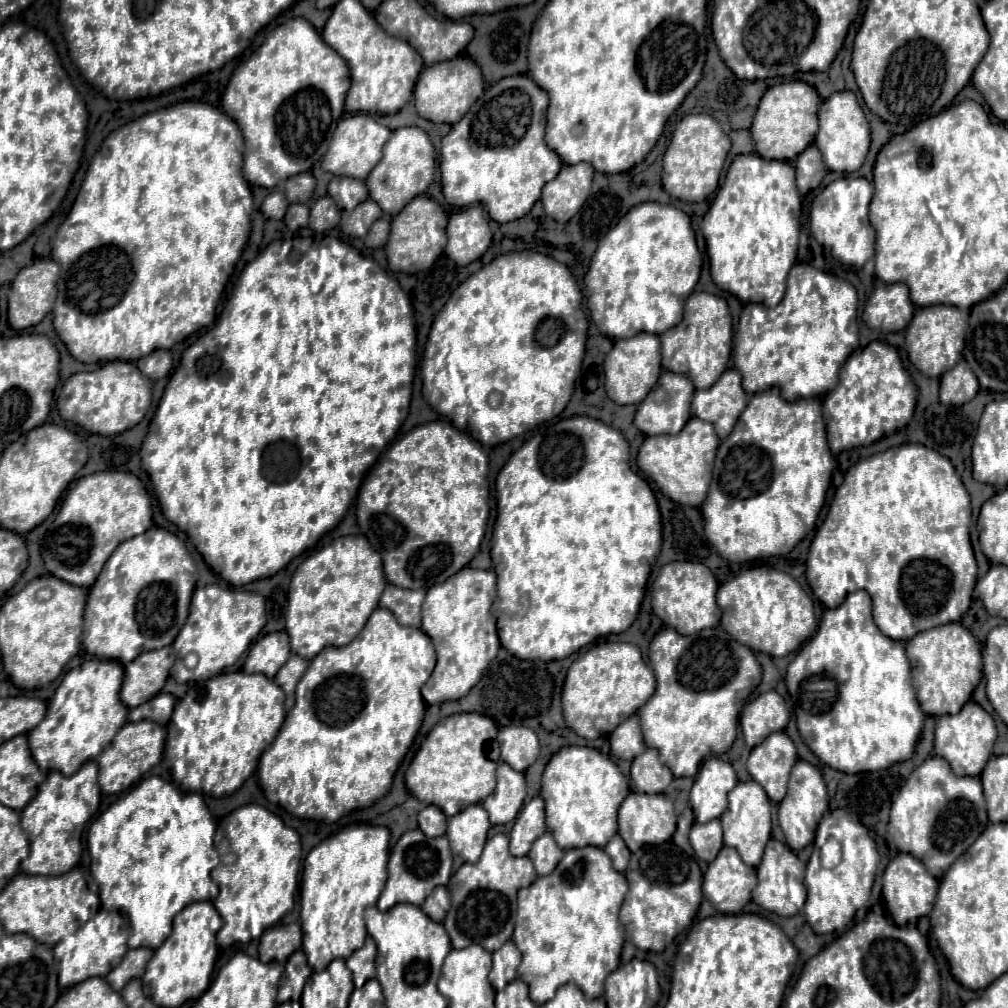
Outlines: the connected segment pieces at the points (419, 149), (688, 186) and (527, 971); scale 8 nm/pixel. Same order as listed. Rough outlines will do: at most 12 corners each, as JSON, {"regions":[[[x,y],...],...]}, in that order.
{"regions":[[[422,128],[394,130],[366,178],[396,216],[434,180],[436,150]],[[708,114],[680,120],[662,186],[682,202],[716,192],[730,138]],[[566,850],[518,892],[518,978],[588,1000],[620,964],[628,892],[606,852]]]}

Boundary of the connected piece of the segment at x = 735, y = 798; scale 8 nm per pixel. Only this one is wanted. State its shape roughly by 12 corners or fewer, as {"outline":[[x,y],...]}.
{"outline":[[738,782],[720,816],[724,844],[756,868],[772,828],[770,798]]}

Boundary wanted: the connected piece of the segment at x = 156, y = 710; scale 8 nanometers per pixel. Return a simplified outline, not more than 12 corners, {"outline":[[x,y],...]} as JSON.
{"outline":[[160,692],[146,704],[130,708],[130,722],[154,720],[166,726],[176,698]]}

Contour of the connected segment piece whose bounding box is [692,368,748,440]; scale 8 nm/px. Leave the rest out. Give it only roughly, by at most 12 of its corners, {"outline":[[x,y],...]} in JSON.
{"outline":[[736,368],[696,390],[692,414],[724,440],[748,396]]}

